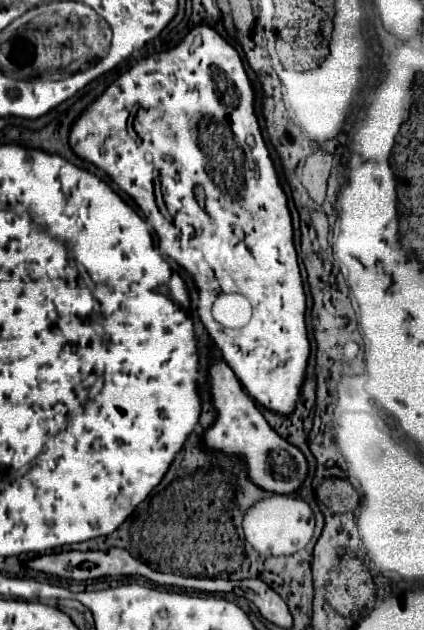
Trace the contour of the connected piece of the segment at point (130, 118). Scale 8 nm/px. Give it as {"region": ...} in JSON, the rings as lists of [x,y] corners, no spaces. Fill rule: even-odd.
{"region":[[[200,24],[174,48],[156,52],[118,76],[118,80],[72,122],[68,142],[78,158],[98,166],[120,190],[132,196],[152,224],[160,252],[190,274],[198,288],[200,322],[222,350],[226,364],[232,368],[246,394],[262,408],[280,416],[290,416],[298,406],[310,358],[306,292],[294,248],[288,198],[262,138],[254,98],[256,92],[238,50],[226,42],[216,28]],[[196,184],[204,186],[204,206],[198,206],[192,194]],[[224,292],[238,292],[248,298],[254,310],[248,326],[240,330],[220,328],[210,316],[212,302]]]}

